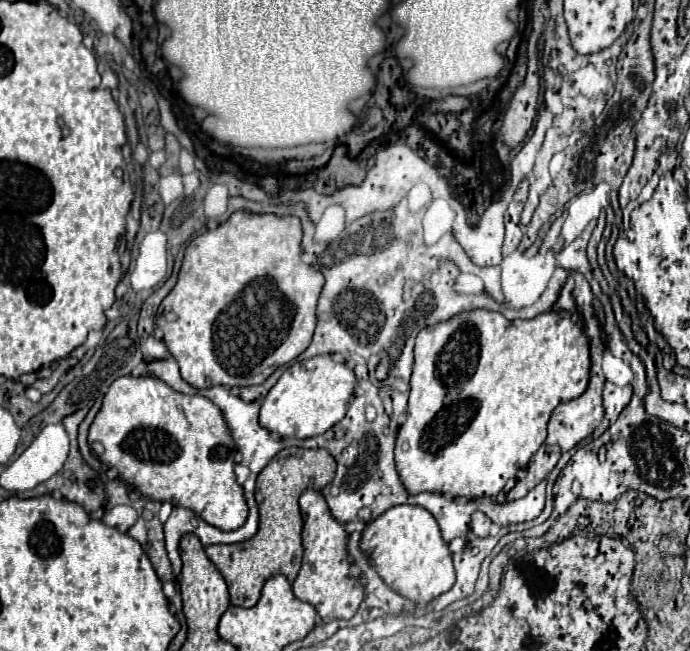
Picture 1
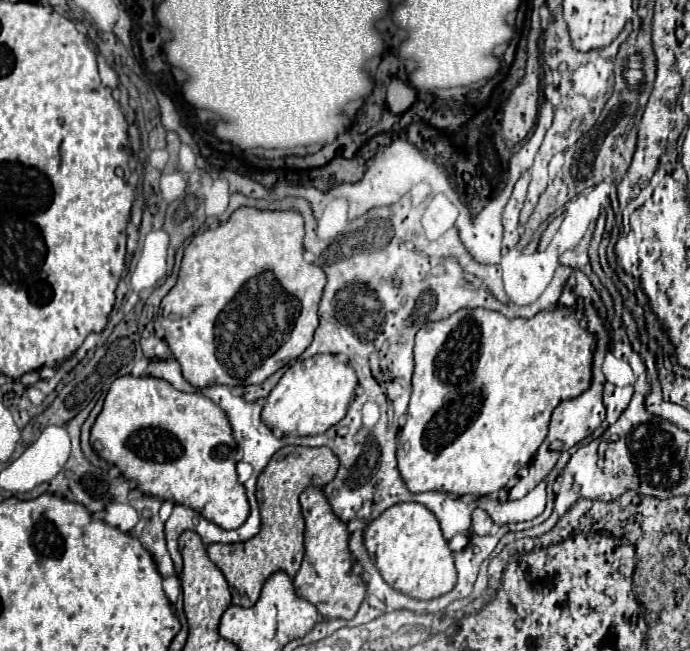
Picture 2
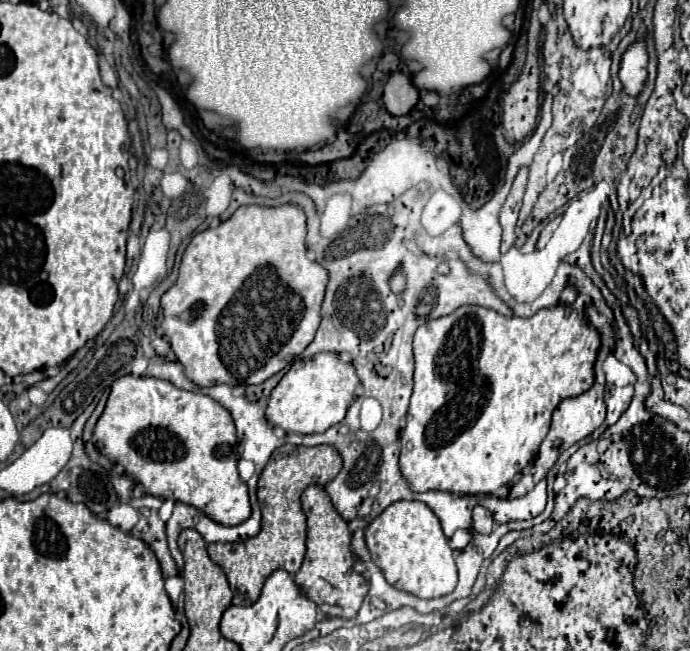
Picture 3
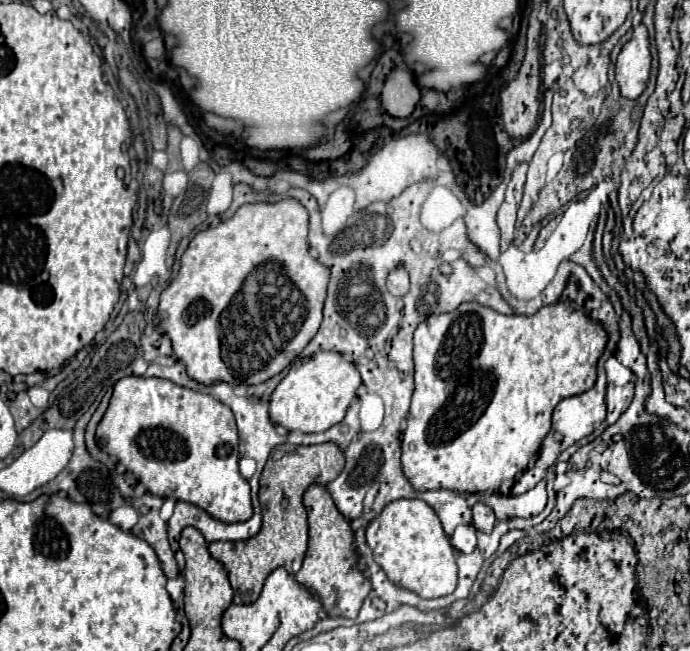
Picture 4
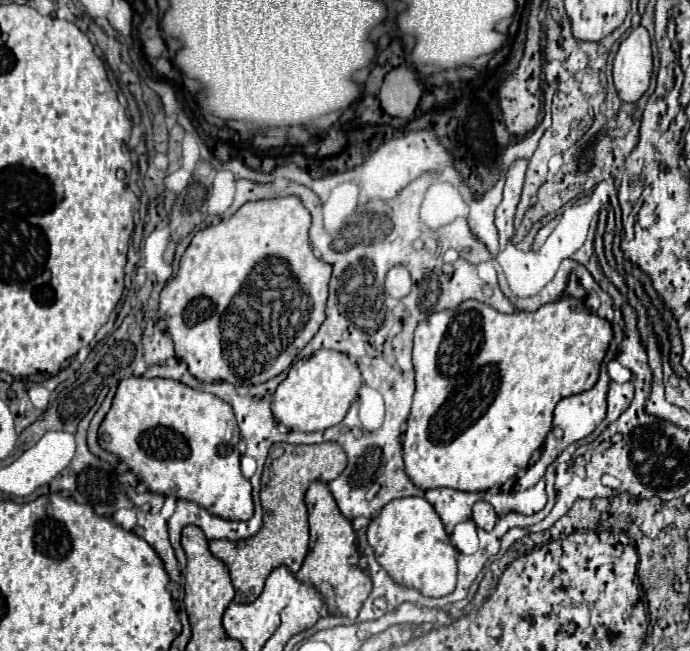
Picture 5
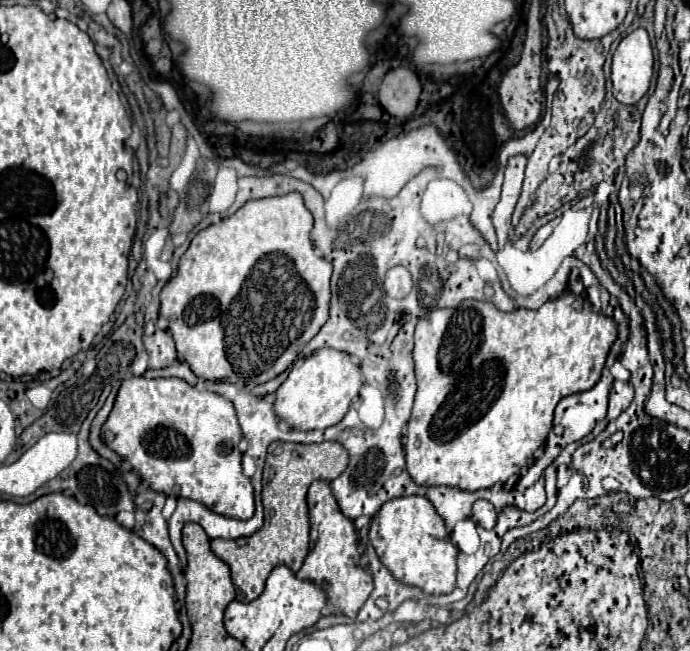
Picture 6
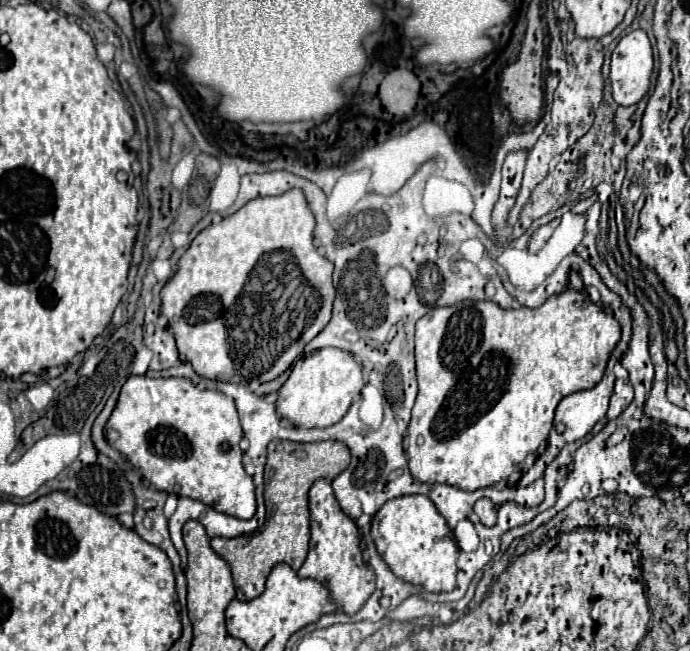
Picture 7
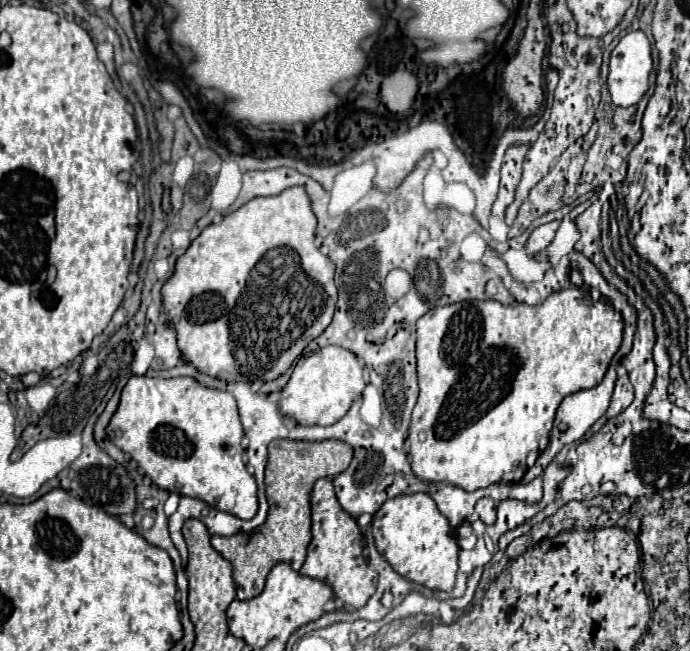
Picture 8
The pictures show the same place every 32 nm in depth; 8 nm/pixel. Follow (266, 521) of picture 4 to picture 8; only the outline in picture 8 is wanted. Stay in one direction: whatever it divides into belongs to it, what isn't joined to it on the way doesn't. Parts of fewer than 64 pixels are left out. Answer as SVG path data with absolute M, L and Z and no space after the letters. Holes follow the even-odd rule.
M274 440L268 446L268 464L266 464L266 498L268 498L268 518L266 522L246 534L236 534L230 538L224 536L212 536L212 546L218 554L222 554L234 570L234 582L238 600L250 600L258 596L264 588L266 576L278 562L290 564L294 570L298 570L306 560L306 550L312 540L310 534L310 490L318 478L334 478L340 472L348 468L352 462L352 448L340 440L322 440L322 442L298 442L298 440Z

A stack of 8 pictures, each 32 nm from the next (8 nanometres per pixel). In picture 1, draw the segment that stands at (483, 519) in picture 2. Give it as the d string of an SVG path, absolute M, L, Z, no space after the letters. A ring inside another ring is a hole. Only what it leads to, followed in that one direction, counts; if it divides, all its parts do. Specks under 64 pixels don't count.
M474 512L472 514L472 524L470 524L470 530L472 530L472 534L474 536L478 536L478 538L486 538L488 536L488 530L490 530L490 520L488 520L488 516L484 516L482 512Z

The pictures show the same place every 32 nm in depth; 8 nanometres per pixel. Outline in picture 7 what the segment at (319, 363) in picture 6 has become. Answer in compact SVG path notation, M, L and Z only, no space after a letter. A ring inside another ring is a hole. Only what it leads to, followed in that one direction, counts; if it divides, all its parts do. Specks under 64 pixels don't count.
M322 348L312 356L302 356L294 362L288 380L278 390L276 410L282 418L298 428L326 428L344 418L362 386L362 368L354 362L350 352L338 348Z

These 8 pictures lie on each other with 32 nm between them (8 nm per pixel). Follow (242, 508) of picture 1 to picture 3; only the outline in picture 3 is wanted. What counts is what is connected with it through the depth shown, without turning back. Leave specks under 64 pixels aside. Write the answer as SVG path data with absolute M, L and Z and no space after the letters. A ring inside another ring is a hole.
M122 376L110 388L106 408L94 426L92 442L106 458L124 466L126 476L142 484L146 494L194 506L204 512L210 520L222 526L238 526L250 516L248 488L240 480L236 468L236 428L232 424L230 412L216 404L216 400L212 400L210 396L204 396L200 392L178 390L176 386L168 384L168 380L160 378Z

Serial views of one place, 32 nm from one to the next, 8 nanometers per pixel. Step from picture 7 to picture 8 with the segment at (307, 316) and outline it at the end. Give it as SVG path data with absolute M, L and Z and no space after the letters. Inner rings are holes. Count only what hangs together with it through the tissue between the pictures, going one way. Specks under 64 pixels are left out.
M296 186L284 190L278 196L254 198L248 204L244 204L242 208L238 208L236 212L224 216L222 222L206 226L200 232L200 236L190 244L190 248L178 258L172 278L162 286L164 314L168 316L168 322L172 324L174 332L176 332L182 358L186 362L194 364L194 368L198 372L212 376L212 378L218 378L218 380L224 380L224 382L250 382L250 384L254 384L256 380L268 382L268 380L282 376L294 364L294 360L302 354L306 344L312 342L316 336L320 336L320 332L324 332L324 328L332 322L332 314L334 314L334 306L336 306L336 298L338 298L338 290L334 286L334 262L318 250L318 246L314 242L314 232L316 232L316 216L312 212L308 194L304 192L304 188L296 188Z

